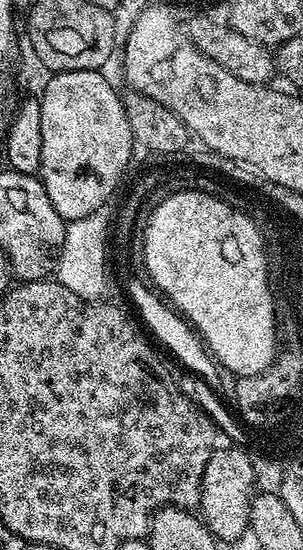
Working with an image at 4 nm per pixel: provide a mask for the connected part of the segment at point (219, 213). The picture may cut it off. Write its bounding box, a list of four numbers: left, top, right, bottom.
[143,193,273,377]

